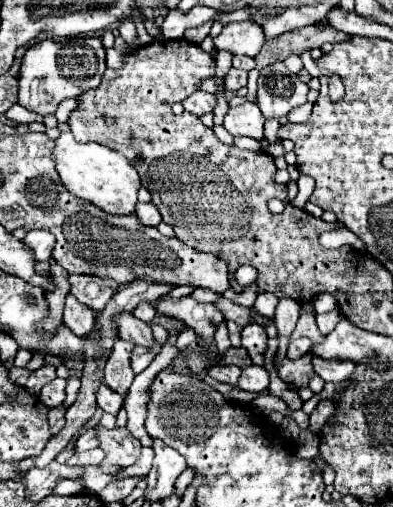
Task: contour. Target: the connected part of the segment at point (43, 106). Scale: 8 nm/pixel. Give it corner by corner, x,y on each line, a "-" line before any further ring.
45,39
27,49
19,69
19,105
45,116
54,114
63,99
79,97
101,83
105,71
105,47
101,39

